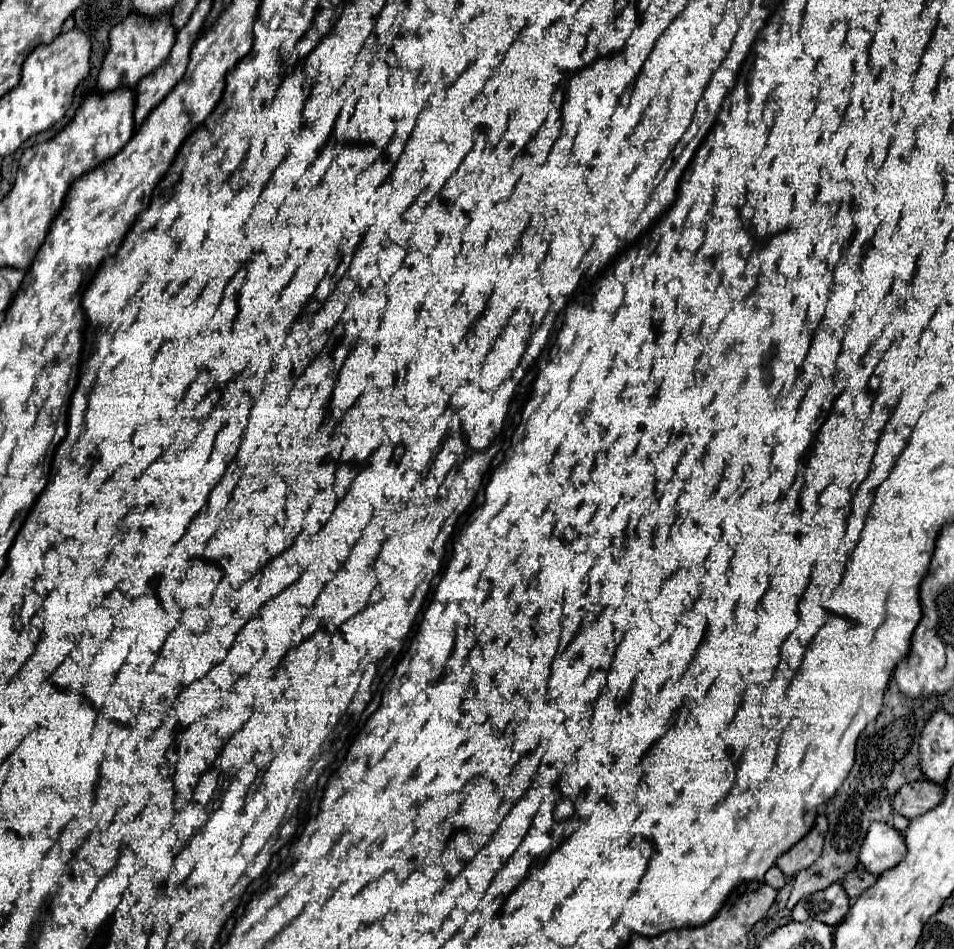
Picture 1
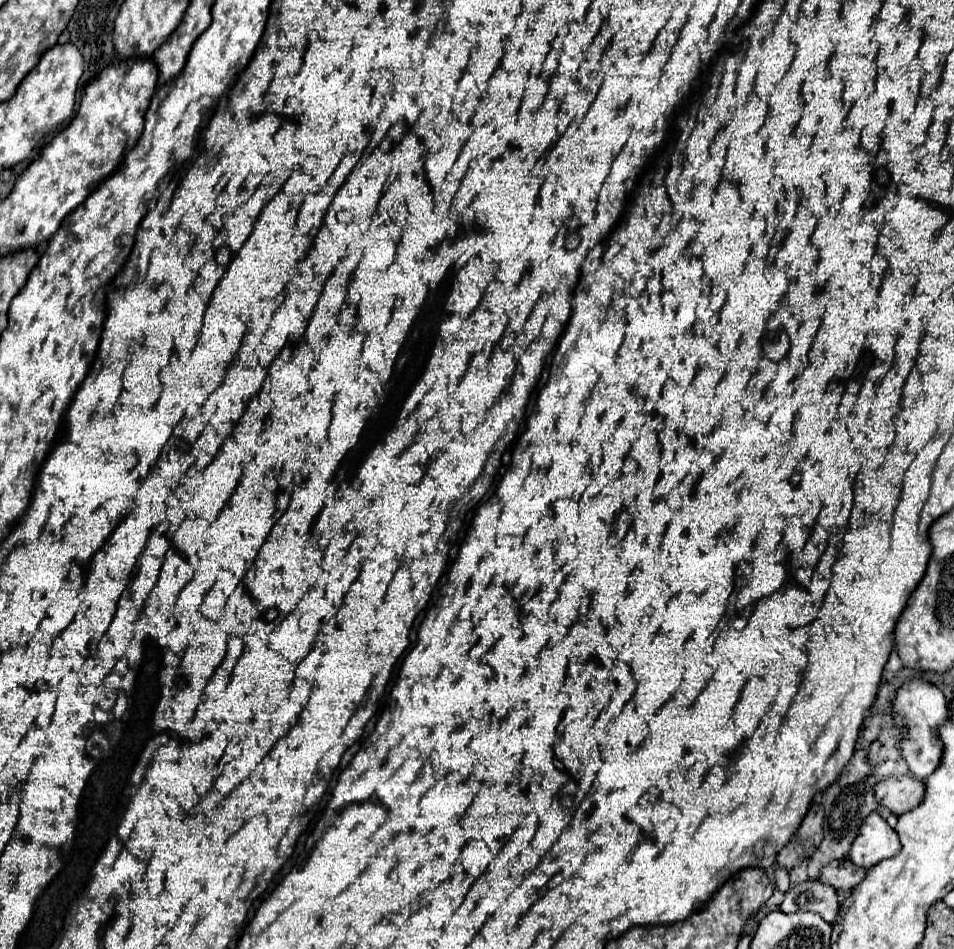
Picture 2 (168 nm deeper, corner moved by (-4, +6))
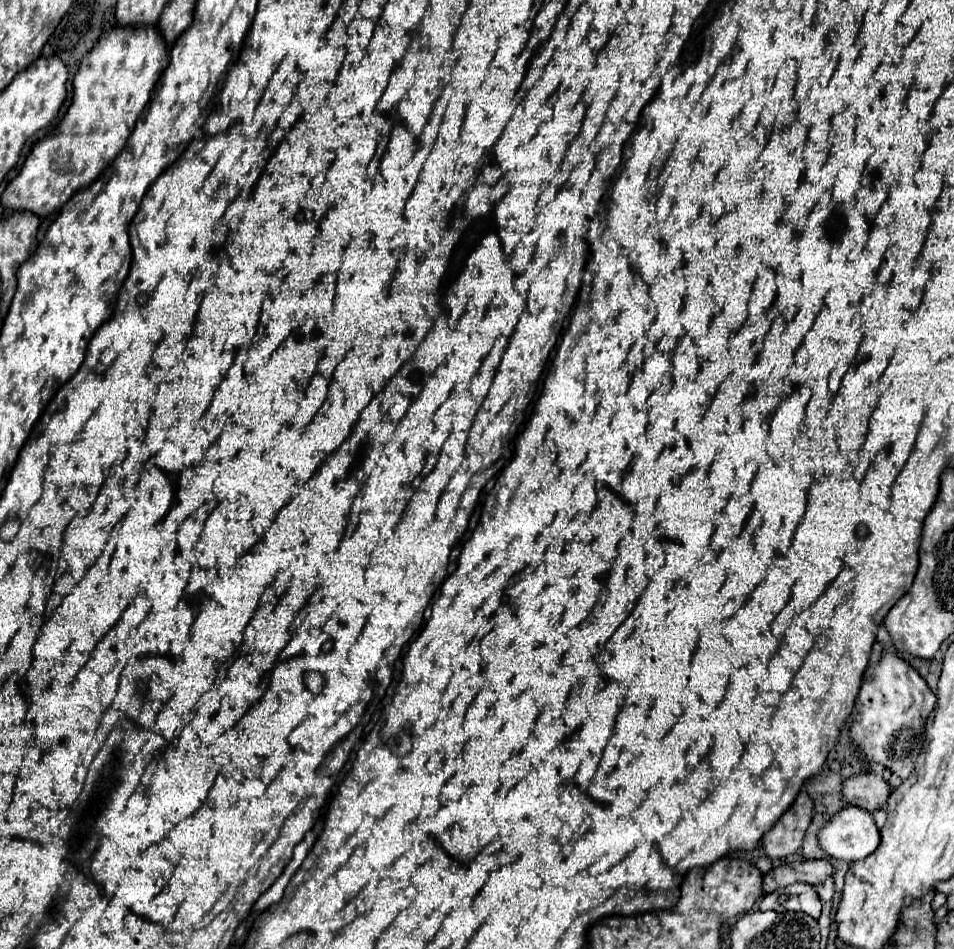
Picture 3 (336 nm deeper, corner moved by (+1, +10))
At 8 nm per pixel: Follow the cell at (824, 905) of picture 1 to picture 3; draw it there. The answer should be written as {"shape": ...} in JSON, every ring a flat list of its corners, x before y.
{"shape":[[790,884,766,894,760,902,760,910,774,910,774,912,792,910,792,912,806,912,808,916,818,918,822,904,810,884]]}

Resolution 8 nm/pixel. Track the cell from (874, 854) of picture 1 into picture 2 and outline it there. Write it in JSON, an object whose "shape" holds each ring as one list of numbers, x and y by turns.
{"shape":[[869,814,859,828,849,858,861,868,873,868,881,860,897,856,901,850,897,832,877,814]]}

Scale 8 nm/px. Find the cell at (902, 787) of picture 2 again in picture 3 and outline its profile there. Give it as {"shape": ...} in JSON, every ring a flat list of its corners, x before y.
{"shape":[[862,772,856,776,850,776,842,782,840,790,844,802,864,808,868,812,876,812,880,808,886,808,886,800,890,796,890,786,884,782,882,776,872,772]]}

